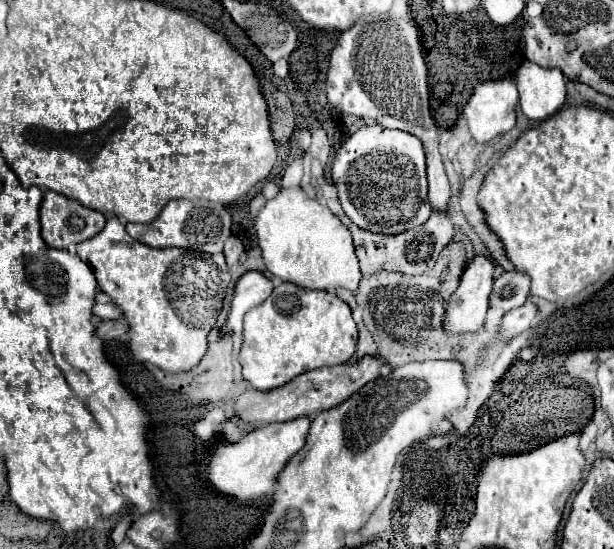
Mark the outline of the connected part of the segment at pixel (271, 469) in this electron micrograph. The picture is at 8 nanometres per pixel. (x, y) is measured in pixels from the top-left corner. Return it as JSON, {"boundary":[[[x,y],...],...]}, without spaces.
{"boundary":[[[297,418],[281,424],[267,424],[251,430],[237,444],[217,446],[211,452],[209,466],[205,468],[207,484],[219,494],[233,496],[239,502],[253,502],[263,496],[271,496],[275,476],[281,472],[281,466],[295,454],[295,450],[301,450],[309,426],[311,422],[307,418]]]}

